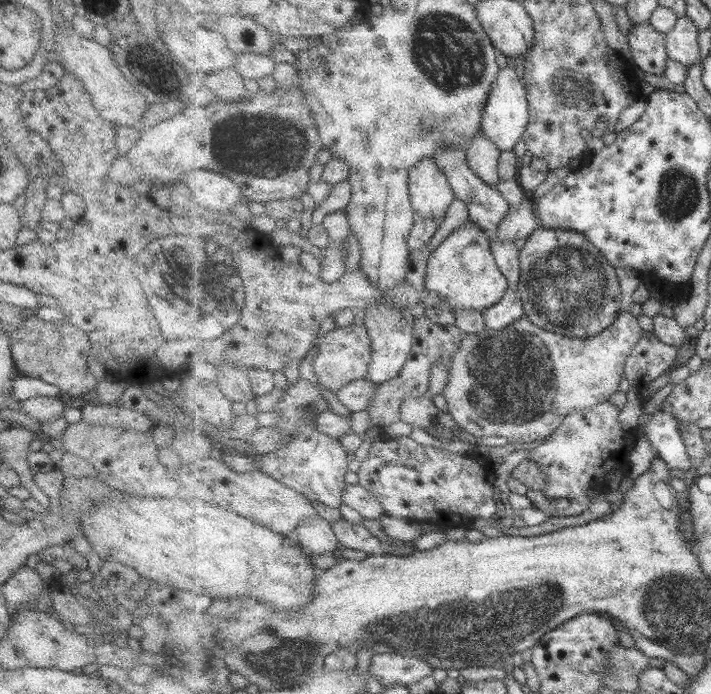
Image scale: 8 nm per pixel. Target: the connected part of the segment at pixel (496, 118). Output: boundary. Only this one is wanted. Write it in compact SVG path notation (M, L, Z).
M504 67L494 83L488 104L482 116L482 131L499 147L501 152L512 151L522 140L530 123L530 102L521 78L513 68Z

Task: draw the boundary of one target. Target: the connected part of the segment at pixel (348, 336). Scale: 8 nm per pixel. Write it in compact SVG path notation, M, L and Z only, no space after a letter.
M365 324L347 325L341 328L327 327L319 353L313 362L313 370L322 388L337 392L351 381L367 378L371 364L371 338Z

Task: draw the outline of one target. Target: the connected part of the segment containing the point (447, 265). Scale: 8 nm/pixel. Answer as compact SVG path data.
M471 219L452 233L428 260L426 288L436 292L442 298L442 308L449 312L451 310L454 315L463 309L482 311L497 304L510 289L510 284L496 263L491 233L487 233Z

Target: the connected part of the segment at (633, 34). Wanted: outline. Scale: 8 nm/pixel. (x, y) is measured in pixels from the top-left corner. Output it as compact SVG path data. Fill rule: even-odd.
M650 22L634 24L626 35L631 48L632 63L645 73L665 75L670 56L666 33L659 32Z

